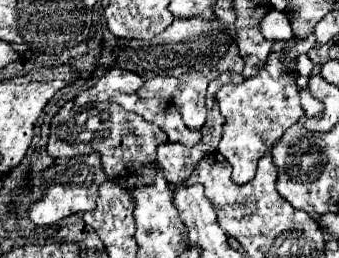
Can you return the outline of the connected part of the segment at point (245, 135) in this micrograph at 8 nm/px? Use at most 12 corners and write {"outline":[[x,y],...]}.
{"outline":[[315,37],[267,57],[217,91],[219,153],[237,185],[305,115],[293,59]]}

